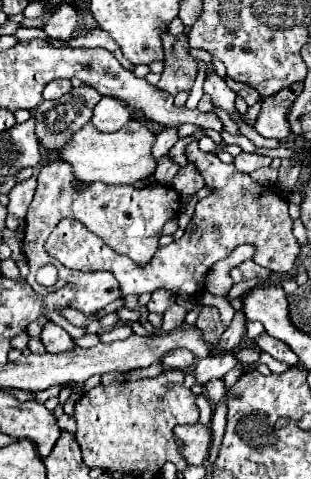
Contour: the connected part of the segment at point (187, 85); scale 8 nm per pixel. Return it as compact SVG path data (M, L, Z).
M166 34L162 36L164 44L164 72L160 82L156 84L160 90L170 92L176 96L178 92L190 92L196 76L198 76L198 64L194 56L190 54L190 44L188 44L188 34Z

